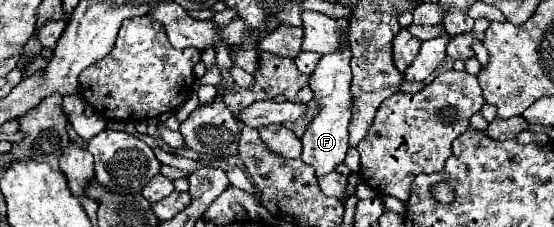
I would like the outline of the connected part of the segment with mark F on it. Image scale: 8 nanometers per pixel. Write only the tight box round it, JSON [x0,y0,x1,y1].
[301,46,351,176]

